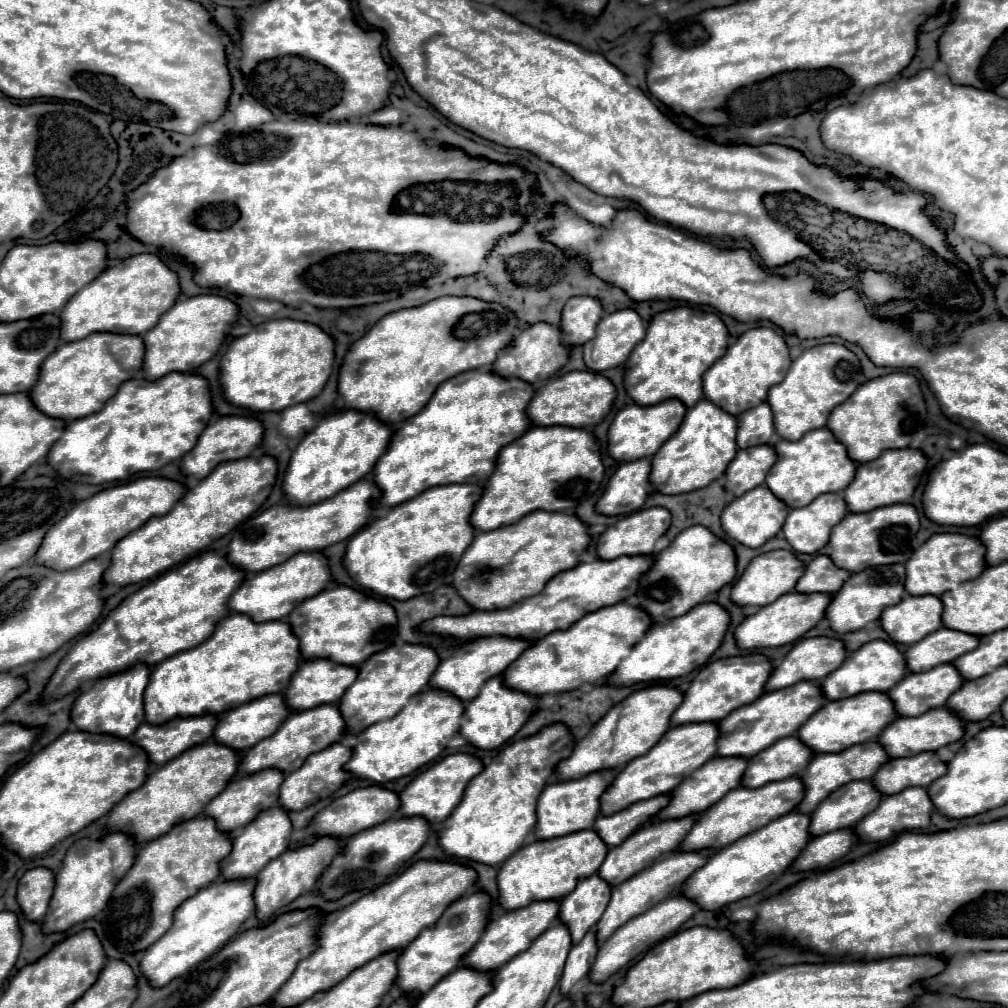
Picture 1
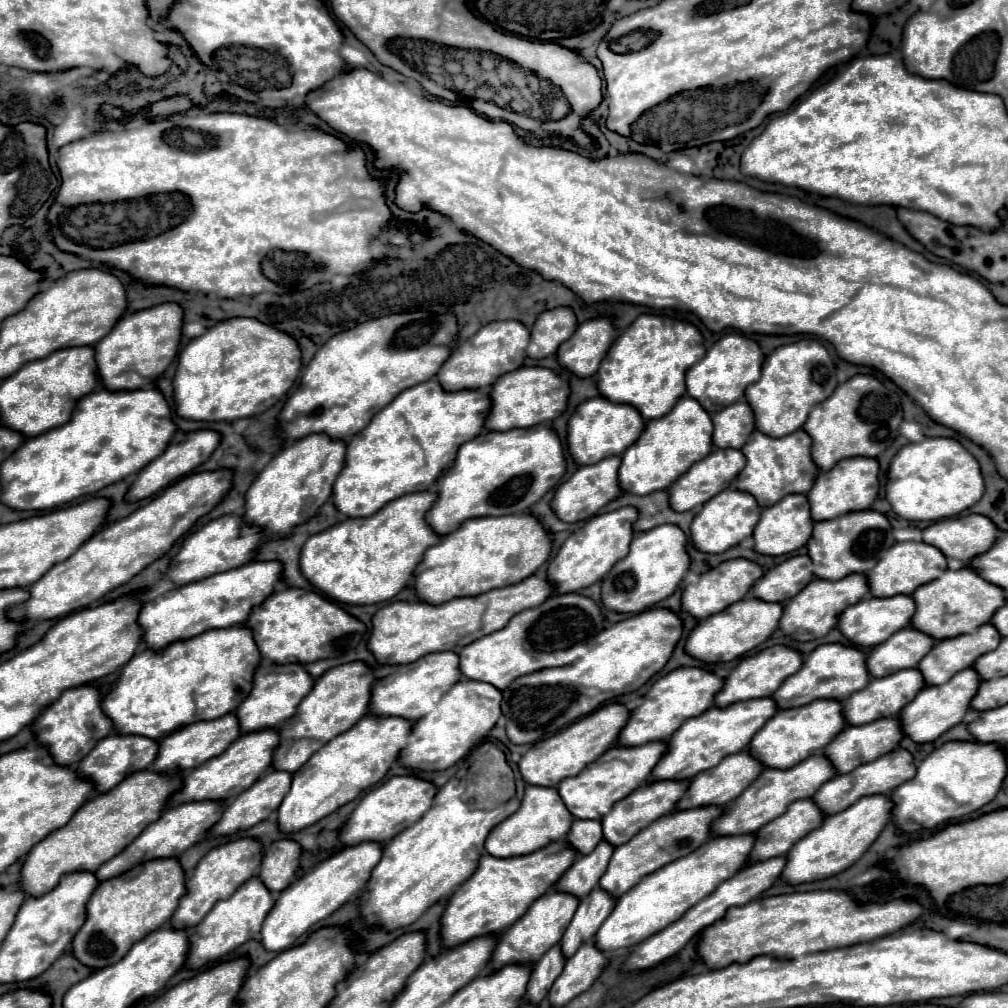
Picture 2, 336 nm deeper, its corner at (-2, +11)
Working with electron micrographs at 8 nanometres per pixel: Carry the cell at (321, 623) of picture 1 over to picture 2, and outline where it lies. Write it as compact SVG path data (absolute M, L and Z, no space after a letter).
M282 588L254 608L246 626L252 630L258 650L276 664L310 664L336 658L354 650L368 636L368 626L334 604L330 598L302 588Z

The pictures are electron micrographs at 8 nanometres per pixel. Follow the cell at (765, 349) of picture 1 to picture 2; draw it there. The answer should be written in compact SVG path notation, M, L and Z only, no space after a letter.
M726 334L706 352L700 362L686 372L688 396L698 400L704 410L714 416L714 412L720 412L722 408L740 400L742 392L746 392L746 384L754 384L754 380L758 380L758 372L762 372L762 360L764 354L756 340L742 334Z

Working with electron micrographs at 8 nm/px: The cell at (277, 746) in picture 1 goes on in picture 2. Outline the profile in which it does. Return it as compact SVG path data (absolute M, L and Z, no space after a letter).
M270 728L270 732L246 732L230 748L210 758L206 764L194 768L186 778L182 790L172 796L172 804L192 802L192 800L234 800L240 792L250 788L268 768L270 768L270 748L278 744L278 730Z

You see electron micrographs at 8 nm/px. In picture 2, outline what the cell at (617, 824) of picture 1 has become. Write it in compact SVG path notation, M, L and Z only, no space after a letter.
M574 820L566 840L580 854L590 854L602 842L602 822L600 820Z

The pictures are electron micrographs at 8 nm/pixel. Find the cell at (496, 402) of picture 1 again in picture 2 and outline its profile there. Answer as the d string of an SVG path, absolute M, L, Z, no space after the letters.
M436 378L400 392L348 442L346 466L336 478L332 494L338 512L364 518L378 512L390 500L434 488L442 468L454 464L458 444L474 440L484 430L482 416L486 416L486 408L490 408L486 392L446 392Z

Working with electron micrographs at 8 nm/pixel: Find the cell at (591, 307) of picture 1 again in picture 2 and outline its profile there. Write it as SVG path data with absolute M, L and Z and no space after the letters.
M568 306L542 312L532 326L532 336L526 354L530 358L546 358L554 354L558 346L574 334L576 326L576 314Z

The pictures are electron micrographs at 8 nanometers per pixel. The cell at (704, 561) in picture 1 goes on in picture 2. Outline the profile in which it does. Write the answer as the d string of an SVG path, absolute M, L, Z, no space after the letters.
M662 524L662 528L652 528L650 532L640 532L634 536L634 542L630 544L630 552L624 560L620 560L604 578L602 578L602 602L606 608L616 612L642 612L660 600L672 596L680 582L684 580L686 572L690 568L690 554L688 554L688 540L682 528L674 528L674 524Z

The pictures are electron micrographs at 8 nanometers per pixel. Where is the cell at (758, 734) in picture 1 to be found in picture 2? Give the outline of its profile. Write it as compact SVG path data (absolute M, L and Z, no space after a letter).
M752 698L726 708L712 706L704 714L686 720L668 740L670 750L652 770L652 780L692 780L698 772L714 768L724 756L746 750L750 736L754 736L754 732L758 732L758 728L762 728L762 724L766 724L774 712L778 712L778 708L770 704L770 698Z

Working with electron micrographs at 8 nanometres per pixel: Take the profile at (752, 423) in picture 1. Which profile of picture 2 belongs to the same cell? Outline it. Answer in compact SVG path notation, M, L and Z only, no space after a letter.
M746 400L736 402L712 416L714 422L714 444L718 448L742 448L750 432L754 432L754 412Z

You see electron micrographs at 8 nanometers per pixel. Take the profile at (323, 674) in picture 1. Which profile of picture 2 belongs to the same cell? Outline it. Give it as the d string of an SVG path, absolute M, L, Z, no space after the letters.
M262 660L254 674L252 692L236 710L242 732L278 728L282 722L294 716L294 708L298 708L298 704L302 702L302 696L306 696L310 688L314 688L314 680L302 664L274 664L270 660Z

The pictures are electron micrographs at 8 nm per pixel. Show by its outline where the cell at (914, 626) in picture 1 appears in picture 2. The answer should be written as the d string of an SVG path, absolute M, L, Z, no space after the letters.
M868 596L840 614L838 628L854 646L878 646L886 642L894 632L910 626L914 612L916 604L912 596L890 596L890 600L878 600L878 596Z

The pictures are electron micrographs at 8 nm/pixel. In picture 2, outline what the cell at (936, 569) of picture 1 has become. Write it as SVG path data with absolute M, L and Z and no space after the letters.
M896 542L892 548L886 550L886 556L882 556L882 560L878 560L878 564L870 572L866 572L866 576L870 582L872 596L886 598L896 594L914 594L918 586L932 582L946 568L946 556L938 548L926 542Z

